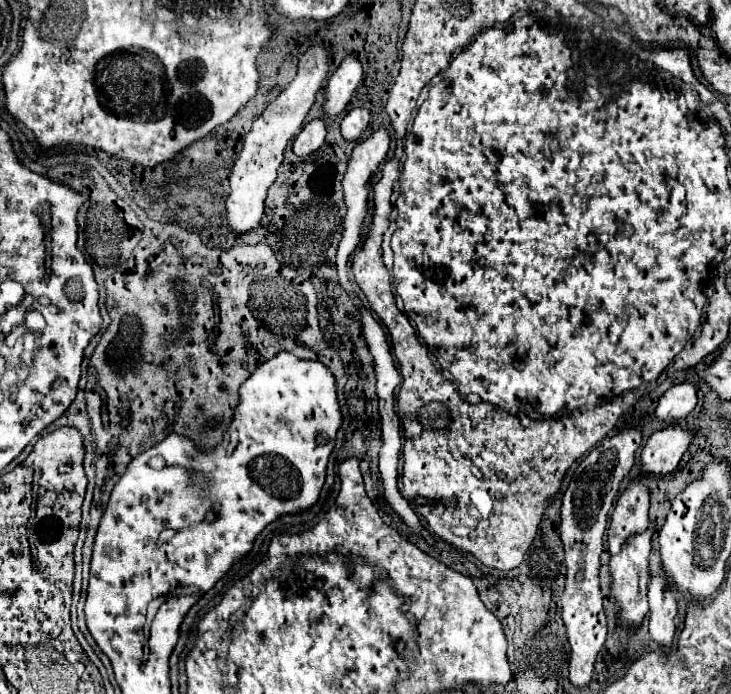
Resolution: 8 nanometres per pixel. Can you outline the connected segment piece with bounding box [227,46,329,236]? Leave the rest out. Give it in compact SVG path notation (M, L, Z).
M325 46L309 48L299 60L297 76L289 82L289 86L263 110L263 114L253 122L251 132L245 136L243 148L231 168L231 194L227 198L227 220L233 232L239 236L255 226L263 216L263 202L269 186L277 178L277 168L283 162L283 150L291 138L295 138L305 122L309 108L315 102L315 94L321 88L329 70L329 52Z

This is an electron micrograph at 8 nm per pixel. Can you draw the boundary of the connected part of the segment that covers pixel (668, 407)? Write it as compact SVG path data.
M689 382L671 386L659 400L657 416L671 416L671 418L683 418L687 416L697 404L697 388Z

